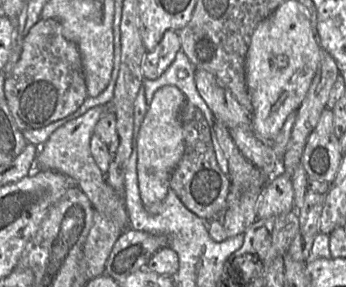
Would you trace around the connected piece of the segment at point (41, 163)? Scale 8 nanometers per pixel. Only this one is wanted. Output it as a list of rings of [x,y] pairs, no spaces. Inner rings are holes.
[[[110,103],[88,110],[84,115],[67,122],[55,130],[48,140],[39,148],[35,159],[35,169],[60,172],[70,178],[73,184],[80,187],[88,196],[95,210],[104,213],[123,231],[129,228],[129,217],[123,193],[110,186],[103,173],[97,166],[91,152],[90,139],[98,120],[107,112],[112,112]]]

